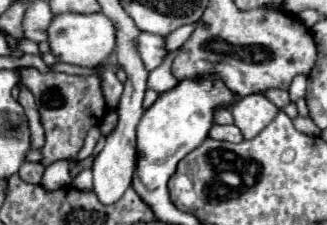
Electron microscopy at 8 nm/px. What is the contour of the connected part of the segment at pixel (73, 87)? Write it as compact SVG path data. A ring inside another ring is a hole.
M20 68L20 84L26 86L38 104L38 112L46 130L46 144L40 150L44 154L42 164L50 166L58 160L74 158L90 128L102 124L108 108L102 96L100 76L70 76L64 72L40 72L36 68Z

